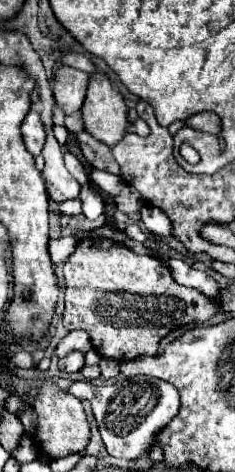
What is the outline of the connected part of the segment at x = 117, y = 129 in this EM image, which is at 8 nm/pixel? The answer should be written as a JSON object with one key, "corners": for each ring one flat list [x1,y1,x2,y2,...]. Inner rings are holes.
{"corners":[[93,73,81,107,83,127,101,143,113,147,127,131,127,105,105,73]]}

